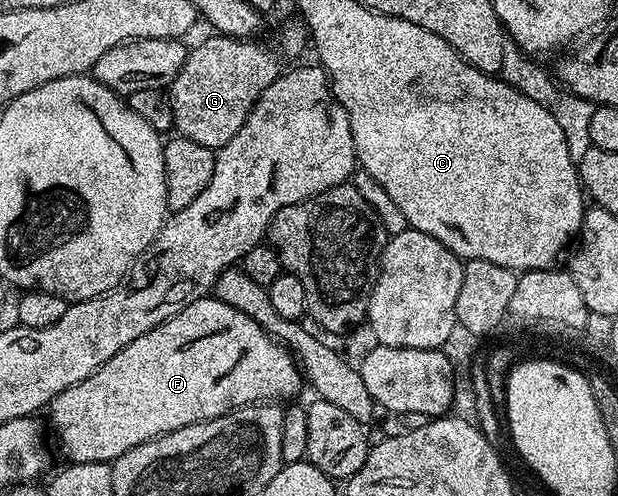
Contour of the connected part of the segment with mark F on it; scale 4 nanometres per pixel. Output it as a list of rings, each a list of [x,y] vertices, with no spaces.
[[[208,296],[189,304],[177,316],[157,324],[133,344],[125,344],[101,368],[81,384],[65,388],[52,400],[51,426],[59,437],[59,446],[71,462],[109,462],[120,458],[129,448],[145,444],[162,434],[189,424],[208,422],[241,406],[253,406],[268,400],[291,398],[299,390],[301,369],[290,350],[262,330],[245,312],[229,308],[219,298]]]

